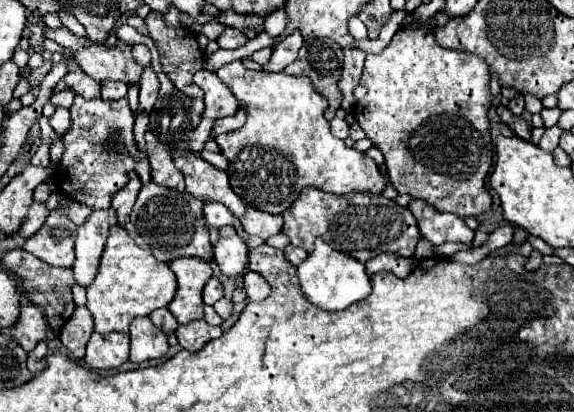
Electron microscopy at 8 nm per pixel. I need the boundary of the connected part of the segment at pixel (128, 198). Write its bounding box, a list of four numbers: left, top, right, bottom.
[112,172,142,224]

